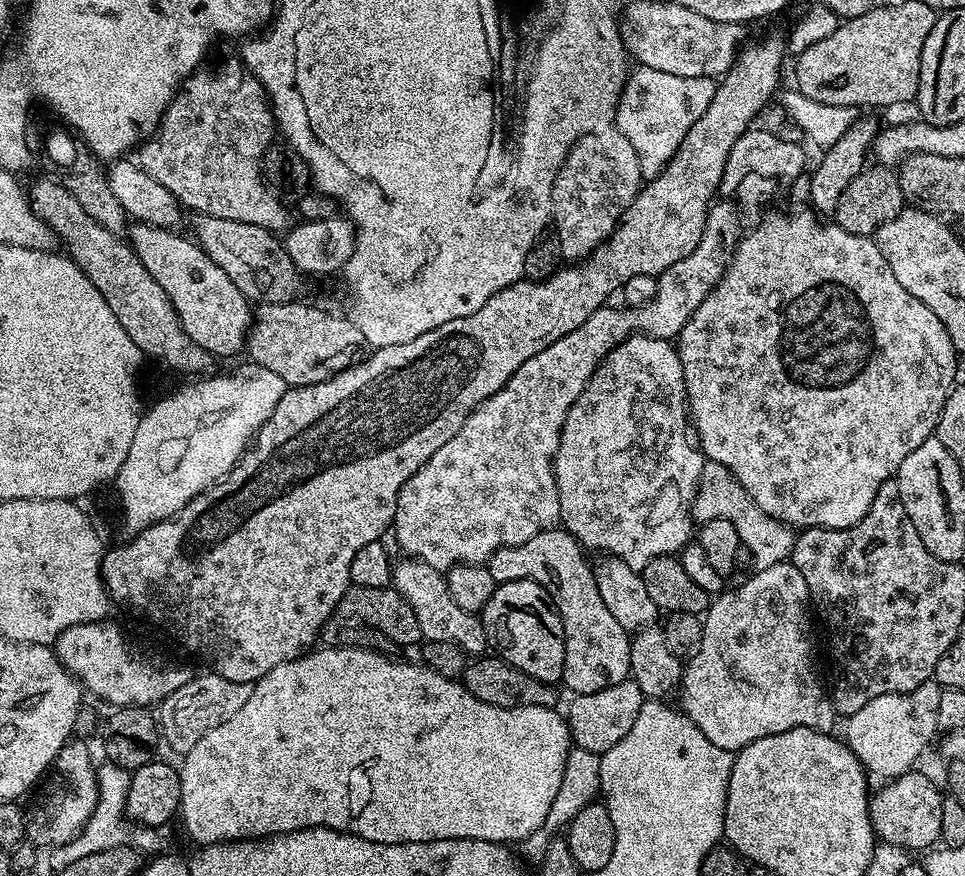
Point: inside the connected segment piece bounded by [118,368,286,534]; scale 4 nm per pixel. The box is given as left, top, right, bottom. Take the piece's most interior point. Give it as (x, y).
(192, 441)

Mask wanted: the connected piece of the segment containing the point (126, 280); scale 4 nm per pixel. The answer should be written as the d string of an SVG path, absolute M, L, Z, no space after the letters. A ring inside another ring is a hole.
M40 180L30 189L30 199L38 215L51 225L57 237L68 246L66 252L73 263L81 268L90 282L94 282L98 291L104 293L106 302L141 353L147 357L153 356L156 360L165 360L170 367L180 372L208 374L213 371L213 353L191 340L166 290L151 277L130 243L98 226L98 222L94 222L94 218L82 210L76 197L63 183Z

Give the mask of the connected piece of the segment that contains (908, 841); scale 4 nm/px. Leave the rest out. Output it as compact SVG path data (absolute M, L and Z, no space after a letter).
M909 770L887 783L877 795L871 797L869 808L871 810L872 828L877 837L884 841L902 846L923 850L933 847L938 841L941 832L941 802L942 790L926 774L919 770Z

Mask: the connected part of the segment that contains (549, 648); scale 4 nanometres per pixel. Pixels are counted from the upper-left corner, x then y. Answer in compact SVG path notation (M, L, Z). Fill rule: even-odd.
M511 580L505 584L497 584L494 594L490 598L490 602L486 602L482 613L482 623L484 632L488 635L489 645L498 653L500 659L506 661L507 664L513 664L519 672L524 672L528 676L533 676L535 680L541 682L559 681L564 674L564 623L560 621L560 612L552 605L552 600L548 597L548 592L538 582L533 580Z

